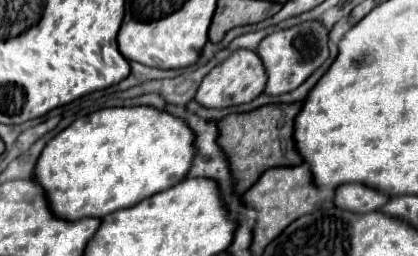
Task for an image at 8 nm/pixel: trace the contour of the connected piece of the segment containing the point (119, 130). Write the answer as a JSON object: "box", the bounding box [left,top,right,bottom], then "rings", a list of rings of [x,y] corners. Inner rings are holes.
{"box":[32,107,196,221],"rings":[[[114,107],[114,109],[104,109],[104,111],[94,113],[94,117],[90,117],[90,119],[76,119],[68,129],[58,133],[44,147],[44,151],[40,153],[32,177],[34,177],[34,181],[38,181],[38,185],[42,183],[42,187],[46,189],[46,195],[50,197],[50,209],[54,209],[54,213],[58,213],[58,217],[70,217],[70,221],[78,221],[78,217],[106,217],[112,211],[118,211],[118,209],[124,209],[124,207],[132,207],[138,201],[142,201],[142,199],[146,199],[150,195],[156,195],[158,191],[164,191],[164,189],[174,187],[176,183],[180,183],[186,177],[186,173],[188,173],[190,165],[192,165],[194,153],[196,153],[192,143],[194,143],[194,133],[186,127],[186,123],[182,119],[174,119],[172,115],[168,115],[164,111],[156,111],[152,107]]]}

